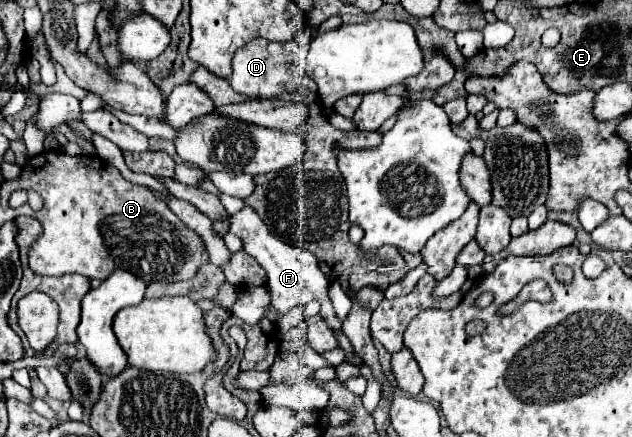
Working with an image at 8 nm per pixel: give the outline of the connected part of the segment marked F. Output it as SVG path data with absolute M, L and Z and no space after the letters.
M246 206L244 210L240 210L238 214L232 216L230 232L236 234L244 242L244 250L250 256L254 256L258 260L258 264L268 272L268 290L272 292L272 310L278 316L284 316L290 308L300 306L302 302L310 302L310 300L320 300L320 304L330 302L328 300L328 280L324 278L322 270L318 268L314 254L310 254L308 250L298 250L298 248L288 246L282 240L274 238L252 206Z

